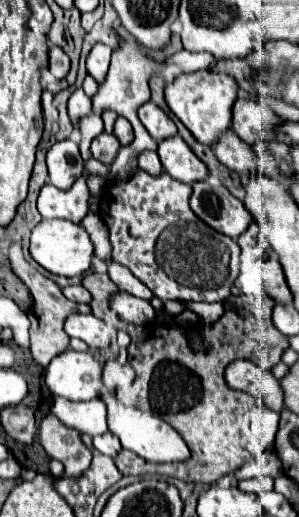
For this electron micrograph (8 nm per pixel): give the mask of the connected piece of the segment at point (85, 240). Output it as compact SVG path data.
M41 220L31 232L31 256L51 274L81 276L91 268L93 244L81 224L69 220Z

